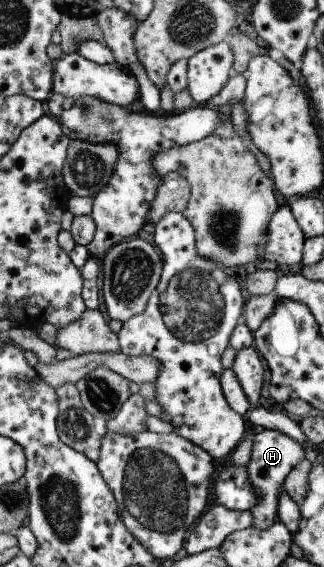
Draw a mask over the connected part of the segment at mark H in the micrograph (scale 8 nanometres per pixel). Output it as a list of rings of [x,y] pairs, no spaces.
[[[269,429],[254,430],[251,456],[245,467],[249,484],[251,484],[253,492],[257,494],[257,506],[248,511],[253,516],[252,528],[257,528],[257,530],[269,529],[269,526],[276,520],[277,496],[279,496],[277,492],[282,490],[281,482],[291,472],[291,468],[305,457],[304,449],[297,442],[293,442],[293,438],[289,438],[281,432],[273,432]]]

